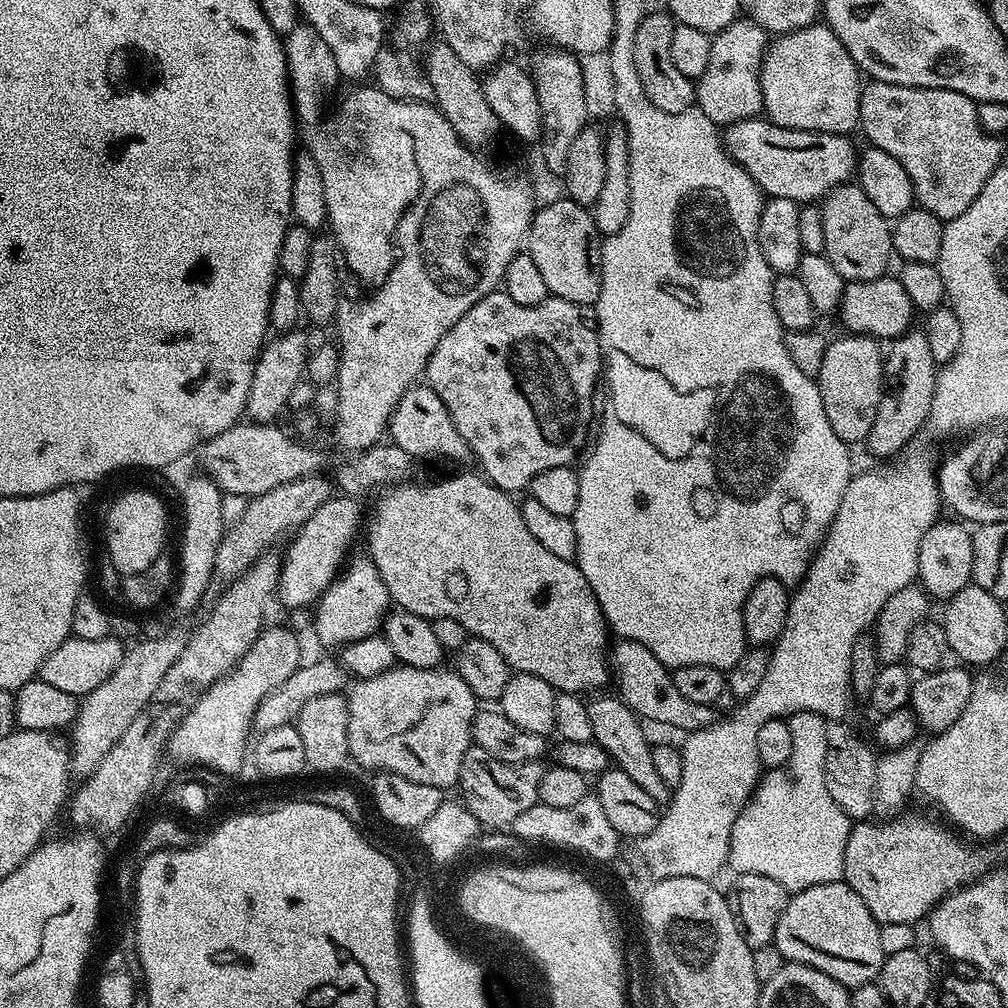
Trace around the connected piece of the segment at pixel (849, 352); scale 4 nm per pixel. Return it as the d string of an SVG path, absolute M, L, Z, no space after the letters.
M844 334L841 340L833 339L826 350L826 358L822 358L822 370L814 379L822 394L822 406L826 410L826 418L830 422L834 434L842 438L849 446L867 441L870 426L874 426L874 414L878 414L878 402L884 393L884 362L885 353L880 352L881 345L871 336Z

